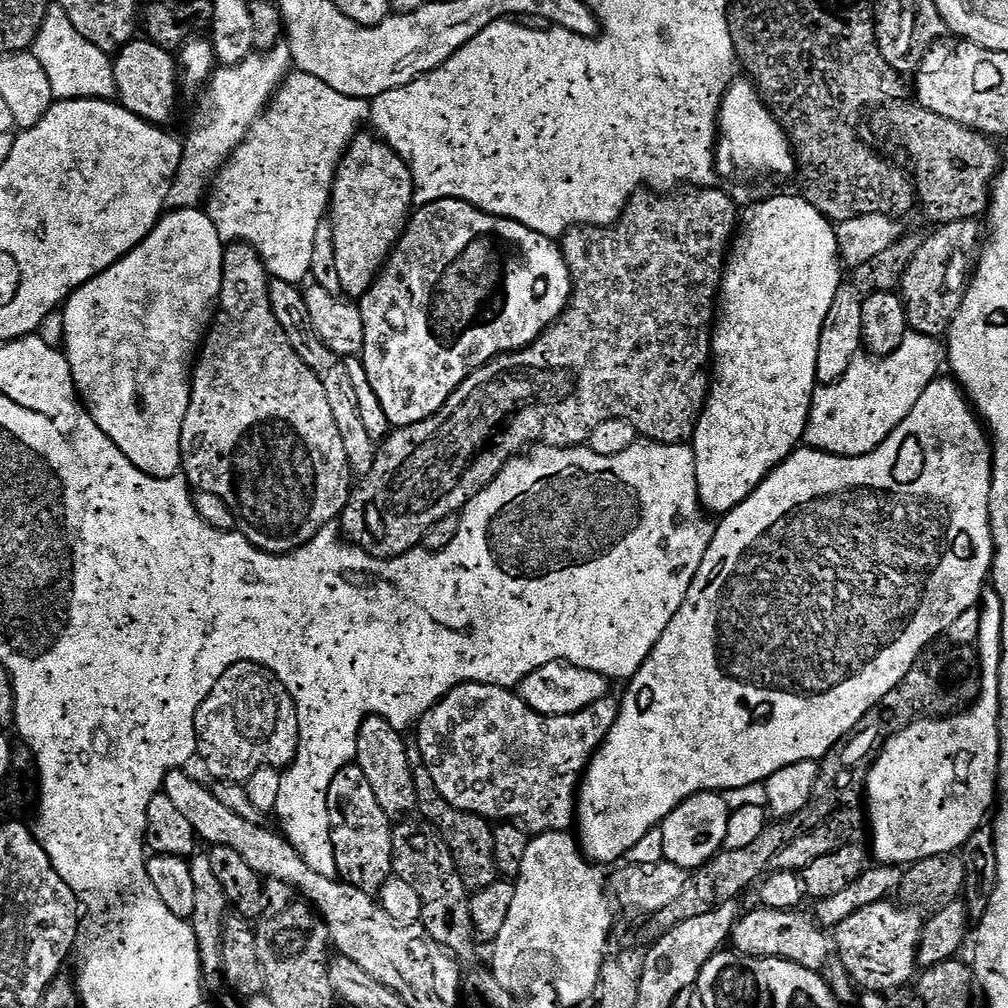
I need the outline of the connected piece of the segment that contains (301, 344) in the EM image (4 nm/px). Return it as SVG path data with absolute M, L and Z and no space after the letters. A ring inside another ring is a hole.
M272 280L268 286L270 306L274 310L274 318L278 318L278 326L290 338L290 346L294 346L294 354L314 370L318 382L322 382L322 390L326 390L326 398L330 401L330 411L334 413L334 422L338 425L338 434L342 434L342 447L346 450L346 462L353 477L359 478L370 474L374 467L374 458L378 441L370 438L366 425L362 423L362 414L358 414L358 390L354 390L354 381L350 379L348 360L334 354L322 338L318 338L318 330L314 330L314 322L310 322L310 309L306 306L306 298L301 285Z

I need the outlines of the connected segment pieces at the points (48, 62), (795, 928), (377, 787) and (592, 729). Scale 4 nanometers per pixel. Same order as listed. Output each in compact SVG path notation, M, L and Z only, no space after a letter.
M49 7L48 16L36 35L34 51L50 78L50 90L54 90L56 100L112 100L116 96L113 61L109 53L78 34L62 9Z
M756 906L753 912L745 911L736 925L732 927L730 944L741 956L759 956L766 960L785 960L791 964L802 966L811 972L820 972L827 965L834 952L834 940L824 928L804 910L770 910Z
M367 716L358 730L358 750L354 763L370 781L374 798L378 798L378 806L382 806L382 810L386 810L386 814L393 818L407 817L418 808L414 774L410 770L408 744L404 739L395 724L383 720L380 716Z
M459 684L450 694L446 694L435 704L420 720L415 729L416 736L414 742L420 747L420 753L424 759L424 764L430 770L430 778L434 778L434 786L438 786L438 794L450 802L458 810L472 812L475 816L482 816L489 822L515 822L523 826L529 833L539 834L542 832L568 832L573 827L576 814L576 797L578 789L588 763L592 761L592 755L604 744L604 739L610 734L614 722L620 713L620 700L615 695L603 696L598 702L586 706L572 714L565 716L543 716L538 714L525 702L523 696L515 691L499 688L496 684Z

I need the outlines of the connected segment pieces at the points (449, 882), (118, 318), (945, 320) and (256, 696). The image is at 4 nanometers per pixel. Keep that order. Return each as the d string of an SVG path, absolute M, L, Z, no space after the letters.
M404 818L393 827L392 870L395 876L402 878L402 882L414 886L418 898L422 898L420 918L424 929L457 957L470 955L474 941L468 905L470 893L454 866L450 846L446 846L442 834L434 825L423 818Z
M184 208L180 211L169 211L153 228L152 233L139 244L132 252L128 252L118 261L111 264L102 274L98 274L90 282L86 282L68 297L63 305L64 313L64 343L62 351L68 358L70 374L74 378L76 395L82 401L94 422L104 433L126 454L126 458L138 470L147 476L157 476L165 480L167 476L177 475L181 471L180 439L182 438L182 422L186 418L186 410L190 406L192 393L192 370L198 359L198 353L203 345L208 329L212 327L216 309L220 303L222 290L222 258L224 257L225 241L220 239L214 222L209 218L207 211L197 208Z
M979 219L959 220L941 224L936 232L924 236L918 254L906 266L906 274L900 280L898 295L904 300L908 327L918 334L943 337L962 306L968 293L970 277L974 272L974 261L982 248Z
M249 660L230 666L226 674L218 678L214 690L210 690L196 715L196 751L199 759L204 759L212 780L243 782L259 768L283 770L296 757L299 741L296 701L290 698L284 683L271 670Z

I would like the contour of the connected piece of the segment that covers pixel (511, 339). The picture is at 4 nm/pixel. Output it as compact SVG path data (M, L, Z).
M447 199L419 205L411 215L404 235L396 243L391 256L381 268L376 281L372 283L372 289L358 300L364 331L362 359L366 366L366 378L370 378L370 386L374 394L378 394L378 402L382 402L382 410L386 414L389 425L393 429L405 428L430 418L435 412L440 412L450 398L450 394L458 390L460 383L471 372L476 372L482 365L489 364L503 353L518 352L522 348L531 346L564 313L564 309L568 306L568 299L571 297L572 274L568 269L568 263L564 260L561 245L553 237L538 234L522 226L522 222L514 222L489 212L482 212L465 200Z

